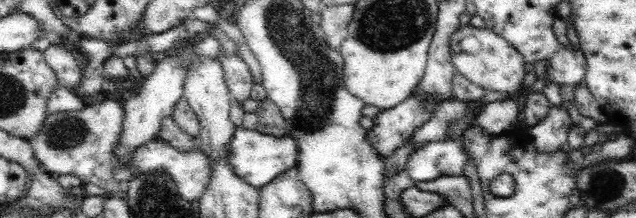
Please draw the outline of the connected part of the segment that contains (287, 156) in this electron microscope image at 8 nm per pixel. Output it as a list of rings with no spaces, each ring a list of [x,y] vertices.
[[[238,127],[231,139],[231,154],[229,155],[232,170],[256,189],[266,186],[276,175],[287,171],[298,161],[299,147],[297,139],[291,135],[283,136],[266,135],[258,130],[249,130]]]

